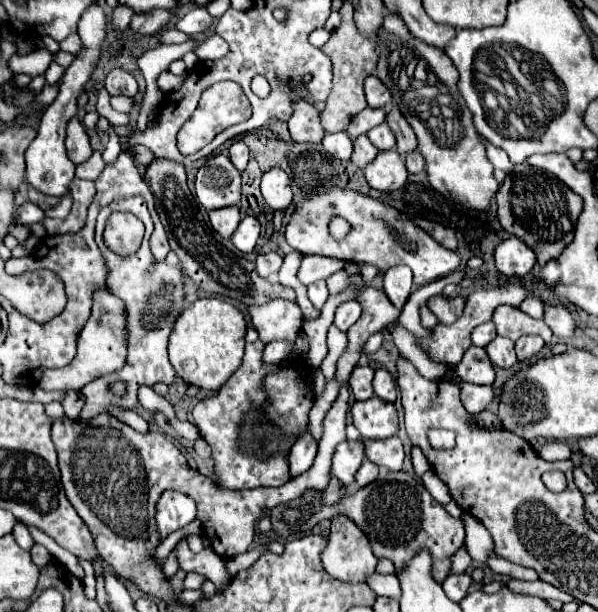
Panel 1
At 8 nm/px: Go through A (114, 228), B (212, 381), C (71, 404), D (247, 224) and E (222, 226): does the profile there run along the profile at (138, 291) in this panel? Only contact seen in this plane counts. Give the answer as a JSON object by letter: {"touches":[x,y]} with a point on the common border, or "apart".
{"A":{"touches":[142,236]},"B":{"touches":[167,346]},"C":{"touches":[83,405]},"D":"apart","E":"apart"}

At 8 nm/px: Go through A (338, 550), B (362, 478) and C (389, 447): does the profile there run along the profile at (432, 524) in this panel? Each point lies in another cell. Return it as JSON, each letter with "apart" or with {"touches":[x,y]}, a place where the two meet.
{"A":{"touches":[361,530]},"B":{"touches":[370,482]},"C":{"touches":[390,470]}}

